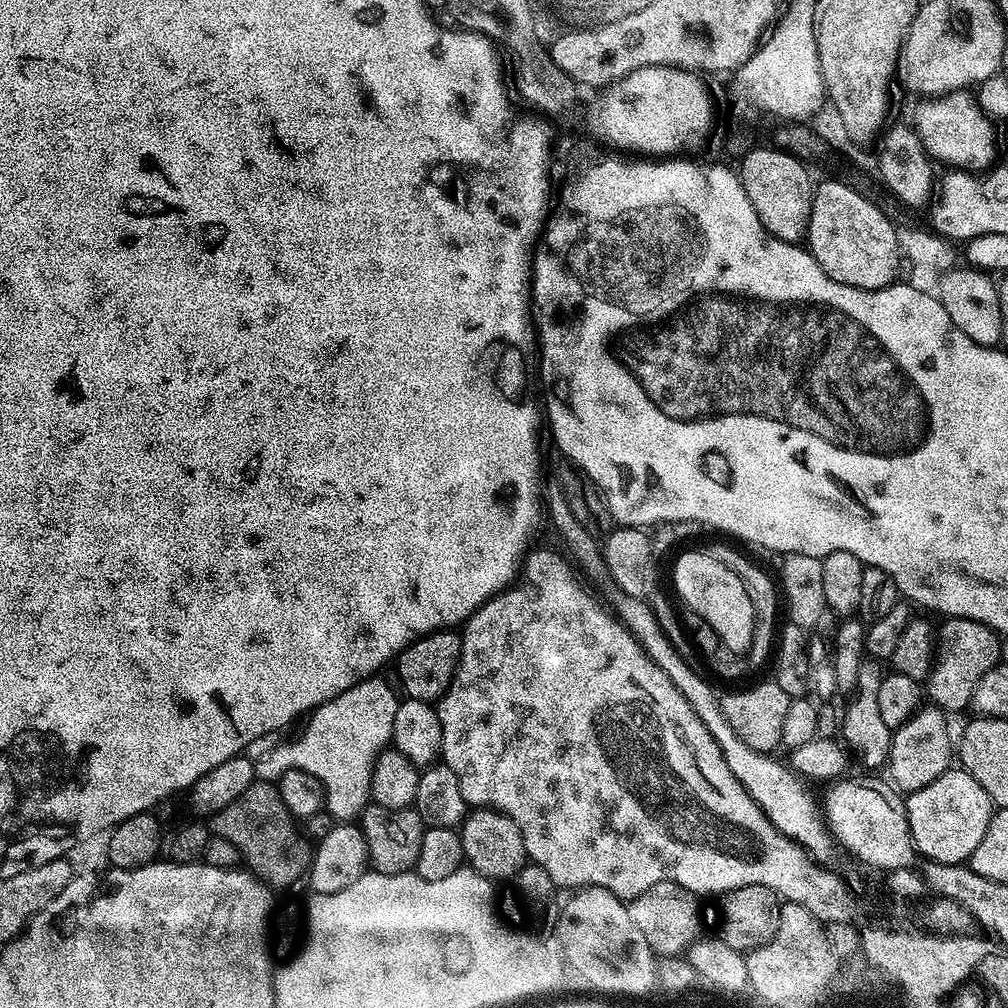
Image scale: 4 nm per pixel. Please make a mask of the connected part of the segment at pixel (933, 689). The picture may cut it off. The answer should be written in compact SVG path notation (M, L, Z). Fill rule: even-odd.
M948 618L934 636L934 663L926 681L926 696L945 713L960 712L969 707L978 682L995 668L1000 658L1001 637L973 620Z

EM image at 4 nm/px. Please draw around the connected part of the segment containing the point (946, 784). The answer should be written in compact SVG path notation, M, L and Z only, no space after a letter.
M953 766L934 778L930 786L922 786L922 790L907 793L906 803L910 834L917 853L925 861L935 864L971 861L974 850L978 850L978 842L982 842L982 834L986 834L986 826L990 826L994 811L986 790L982 790L971 774L959 766Z

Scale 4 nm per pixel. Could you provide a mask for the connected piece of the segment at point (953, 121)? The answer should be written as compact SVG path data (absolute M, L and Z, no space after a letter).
M954 91L925 99L923 103L925 104L916 112L914 127L916 133L920 135L920 141L924 143L925 152L933 161L941 160L944 164L952 164L948 166L953 169L973 174L983 173L993 167L997 159L995 128L997 125L981 108L979 99L971 91Z

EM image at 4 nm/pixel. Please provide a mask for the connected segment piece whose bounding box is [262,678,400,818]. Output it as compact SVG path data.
M369 678L350 686L338 698L330 698L330 702L319 704L313 708L307 717L308 725L304 728L304 733L297 738L293 744L280 744L264 760L262 772L268 778L278 778L286 770L297 768L306 770L306 774L314 774L318 782L322 782L324 787L324 802L326 811L337 818L356 818L368 807L372 794L370 778L372 777L372 767L374 762L391 745L392 731L394 730L394 714L398 714L398 692L395 687L391 688L386 681L381 678Z

